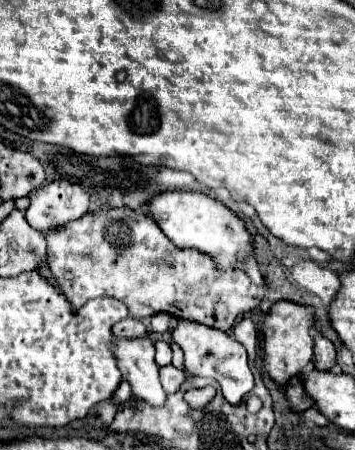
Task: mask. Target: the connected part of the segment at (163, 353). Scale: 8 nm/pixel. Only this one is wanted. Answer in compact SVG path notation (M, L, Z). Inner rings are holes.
M157 341L155 347L157 347L157 357L155 357L157 363L159 365L169 365L171 363L171 345L165 343L165 341Z

